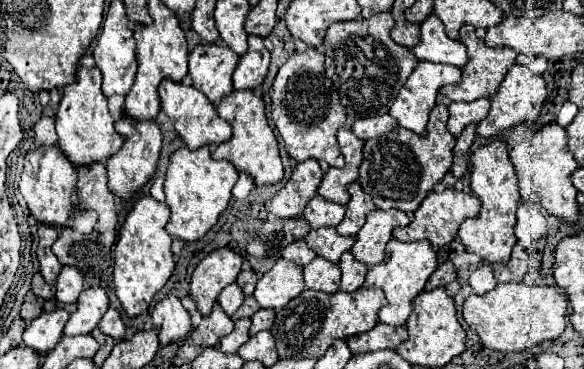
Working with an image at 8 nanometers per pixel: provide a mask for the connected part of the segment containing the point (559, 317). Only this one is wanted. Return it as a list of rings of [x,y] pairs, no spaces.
[[[524,282],[498,284],[482,296],[466,298],[462,306],[464,322],[476,328],[476,334],[486,348],[498,352],[522,352],[544,340],[556,340],[566,328],[568,314],[568,298],[560,288],[536,284],[528,286]]]

